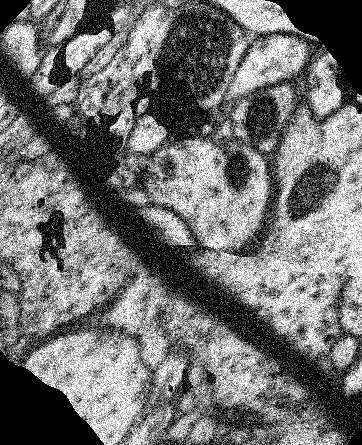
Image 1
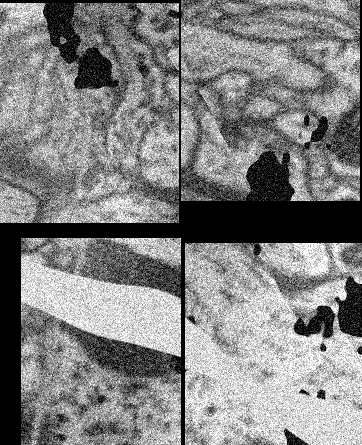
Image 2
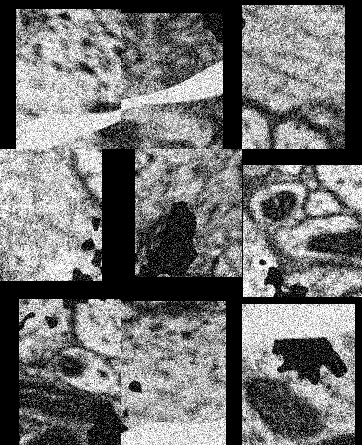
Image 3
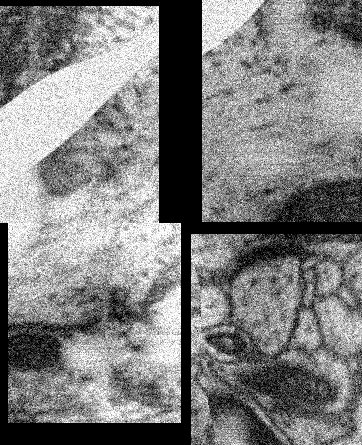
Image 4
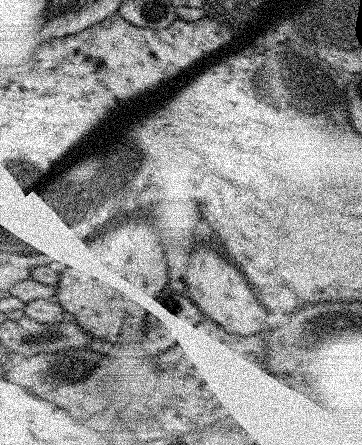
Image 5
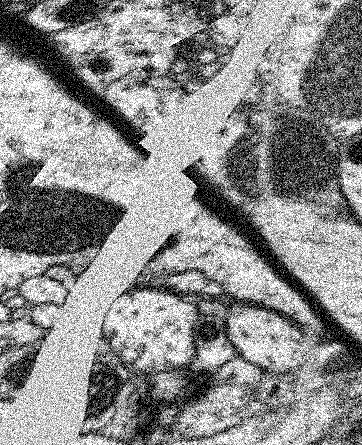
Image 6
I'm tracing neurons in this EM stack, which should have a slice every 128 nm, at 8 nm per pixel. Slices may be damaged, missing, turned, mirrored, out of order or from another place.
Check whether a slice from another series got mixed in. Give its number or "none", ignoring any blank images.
none

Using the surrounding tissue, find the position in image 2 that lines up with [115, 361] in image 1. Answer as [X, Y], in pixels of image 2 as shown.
[17, 215]

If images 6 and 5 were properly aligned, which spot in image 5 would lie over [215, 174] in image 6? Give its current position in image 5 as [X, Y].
[235, 94]

